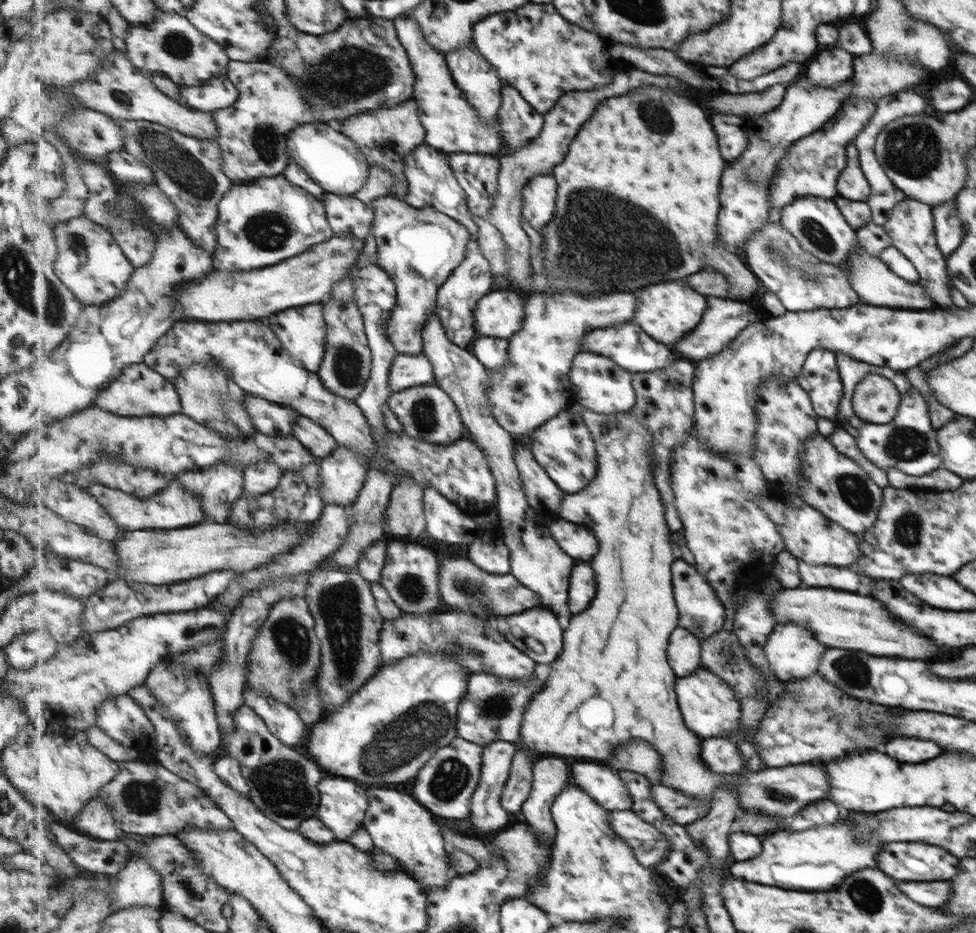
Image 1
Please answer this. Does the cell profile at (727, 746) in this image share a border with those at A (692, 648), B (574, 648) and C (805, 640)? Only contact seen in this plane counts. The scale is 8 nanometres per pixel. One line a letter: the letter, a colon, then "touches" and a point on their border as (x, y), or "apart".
A: apart
B: touches (708, 767)
C: apart

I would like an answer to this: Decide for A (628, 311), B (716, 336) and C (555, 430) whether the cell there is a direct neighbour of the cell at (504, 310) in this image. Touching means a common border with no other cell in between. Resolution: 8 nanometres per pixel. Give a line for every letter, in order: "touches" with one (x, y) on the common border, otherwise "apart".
A: touches (523, 320)
B: apart
C: apart

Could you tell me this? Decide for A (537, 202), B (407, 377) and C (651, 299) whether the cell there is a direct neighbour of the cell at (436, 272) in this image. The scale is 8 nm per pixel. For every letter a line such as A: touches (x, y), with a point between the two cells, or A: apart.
A: apart
B: touches (410, 354)
C: apart

